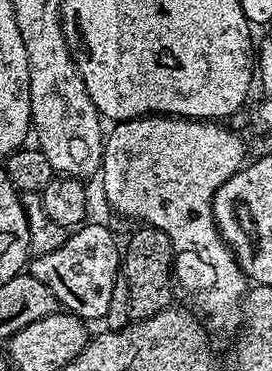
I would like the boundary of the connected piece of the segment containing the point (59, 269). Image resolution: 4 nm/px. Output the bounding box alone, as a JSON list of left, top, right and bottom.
[28,220,120,320]

